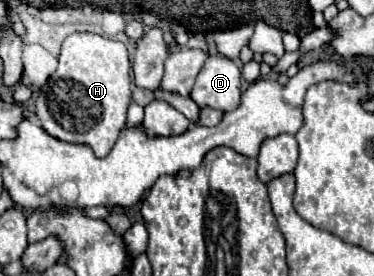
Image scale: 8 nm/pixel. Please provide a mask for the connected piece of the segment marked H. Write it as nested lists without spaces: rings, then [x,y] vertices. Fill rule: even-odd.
[[[72,33],[62,45],[54,77],[36,95],[36,115],[52,137],[88,143],[98,157],[106,157],[126,125],[130,95],[130,61],[124,43],[96,33]]]

